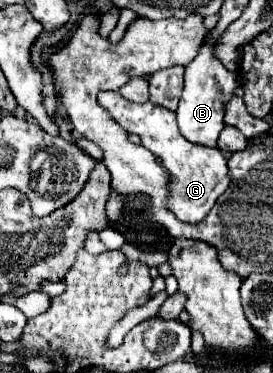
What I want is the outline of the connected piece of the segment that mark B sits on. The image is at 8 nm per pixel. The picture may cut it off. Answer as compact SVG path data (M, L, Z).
M211 43L201 45L201 53L185 67L185 89L179 101L177 109L177 123L181 129L181 135L189 139L191 143L215 147L217 137L221 133L223 125L223 109L225 103L233 97L233 91L239 83L239 75L227 71L215 57Z

